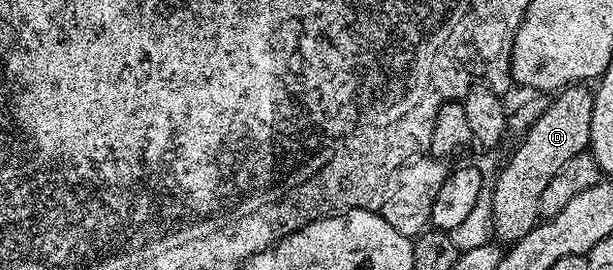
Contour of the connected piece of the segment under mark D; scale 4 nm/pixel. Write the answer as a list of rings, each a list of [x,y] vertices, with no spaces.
[[[587,84],[569,85],[561,89],[549,100],[544,114],[527,126],[520,146],[512,153],[512,158],[504,165],[504,170],[496,177],[496,187],[492,194],[492,231],[500,243],[515,243],[524,238],[541,220],[540,204],[546,183],[574,159],[574,155],[588,149],[590,139],[590,119],[592,118],[593,90]]]

